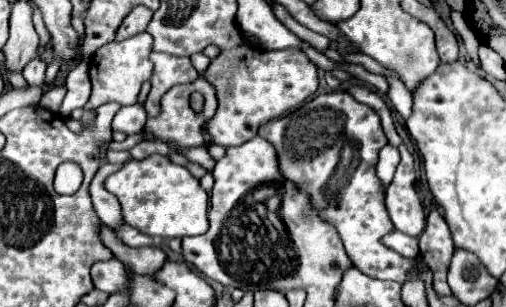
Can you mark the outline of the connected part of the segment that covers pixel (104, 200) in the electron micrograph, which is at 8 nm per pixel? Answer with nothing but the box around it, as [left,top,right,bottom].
[90,164,124,230]

